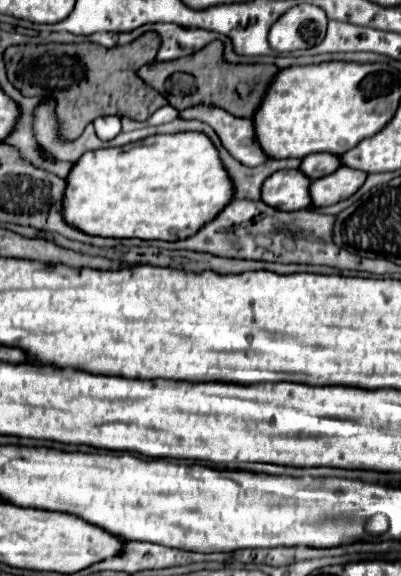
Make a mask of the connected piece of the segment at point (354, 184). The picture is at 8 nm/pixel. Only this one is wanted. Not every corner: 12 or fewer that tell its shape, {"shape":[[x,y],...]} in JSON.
{"shape":[[339,168],[313,180],[313,206],[353,196],[367,174]]}

